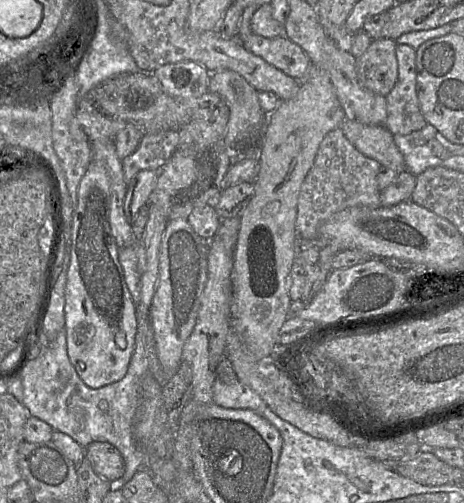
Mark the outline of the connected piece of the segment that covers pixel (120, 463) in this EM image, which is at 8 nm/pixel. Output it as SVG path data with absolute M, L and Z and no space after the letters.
M92 442L84 449L85 458L96 474L109 482L115 482L123 476L124 460L115 446L108 442Z

